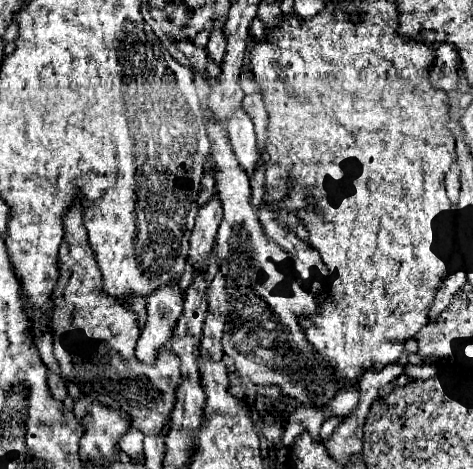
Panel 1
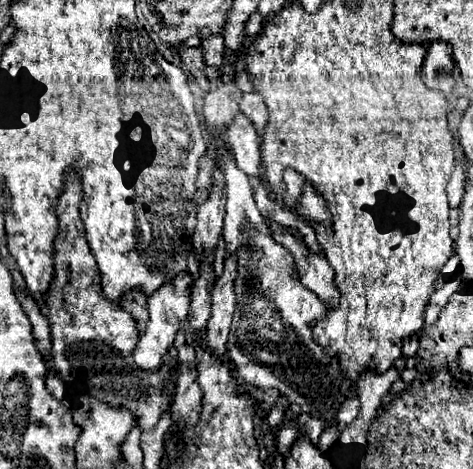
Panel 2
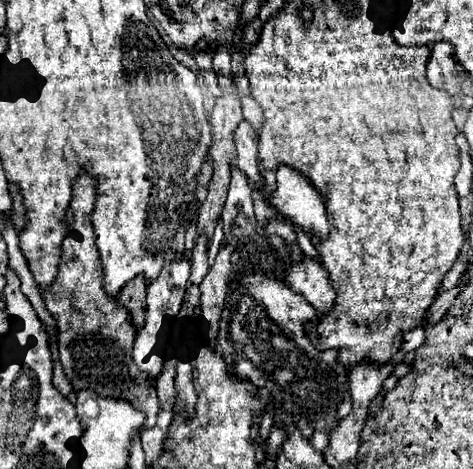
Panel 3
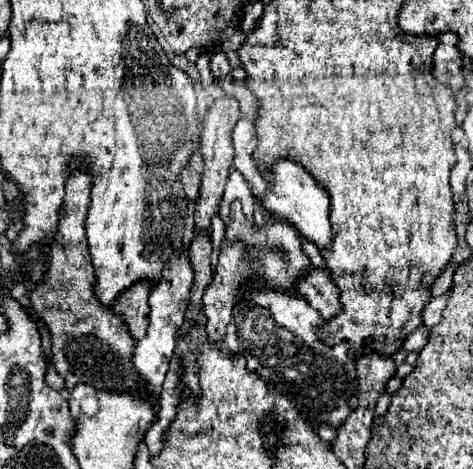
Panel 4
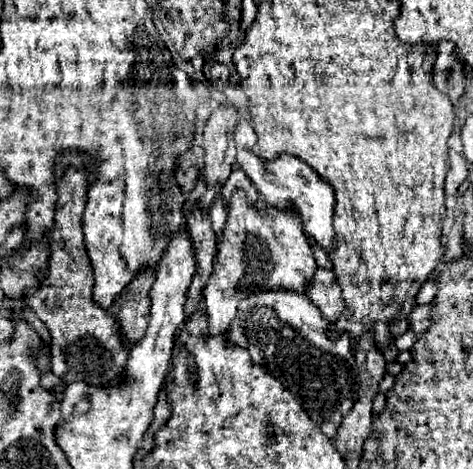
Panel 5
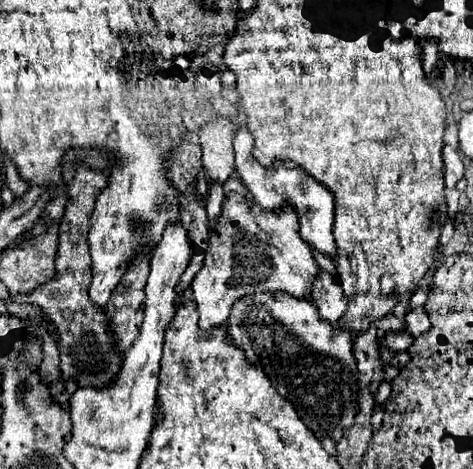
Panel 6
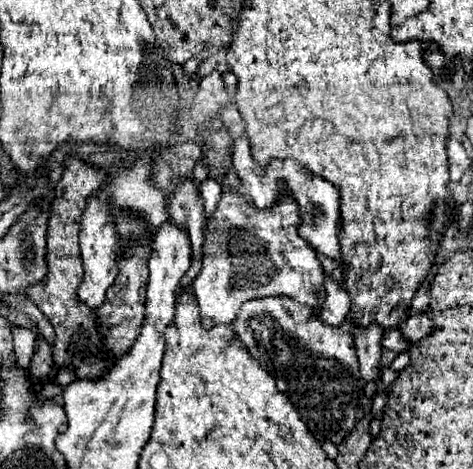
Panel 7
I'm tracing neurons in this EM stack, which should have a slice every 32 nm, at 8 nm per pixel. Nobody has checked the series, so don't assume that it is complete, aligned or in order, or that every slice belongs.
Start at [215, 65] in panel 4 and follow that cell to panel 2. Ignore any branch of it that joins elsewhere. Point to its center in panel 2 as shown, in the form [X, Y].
[214, 51]

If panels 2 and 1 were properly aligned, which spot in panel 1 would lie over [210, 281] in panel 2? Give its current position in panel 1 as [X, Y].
[204, 279]

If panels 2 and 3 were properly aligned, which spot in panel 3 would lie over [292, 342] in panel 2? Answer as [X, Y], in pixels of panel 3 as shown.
[280, 341]

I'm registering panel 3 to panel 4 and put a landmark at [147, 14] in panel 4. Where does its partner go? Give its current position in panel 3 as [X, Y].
[148, 10]

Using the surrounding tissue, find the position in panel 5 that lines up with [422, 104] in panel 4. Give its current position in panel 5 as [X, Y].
[421, 113]

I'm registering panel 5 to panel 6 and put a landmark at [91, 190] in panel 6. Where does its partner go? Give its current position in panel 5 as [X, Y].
[82, 187]

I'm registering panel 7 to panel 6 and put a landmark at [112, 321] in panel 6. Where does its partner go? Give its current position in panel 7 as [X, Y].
[108, 319]

